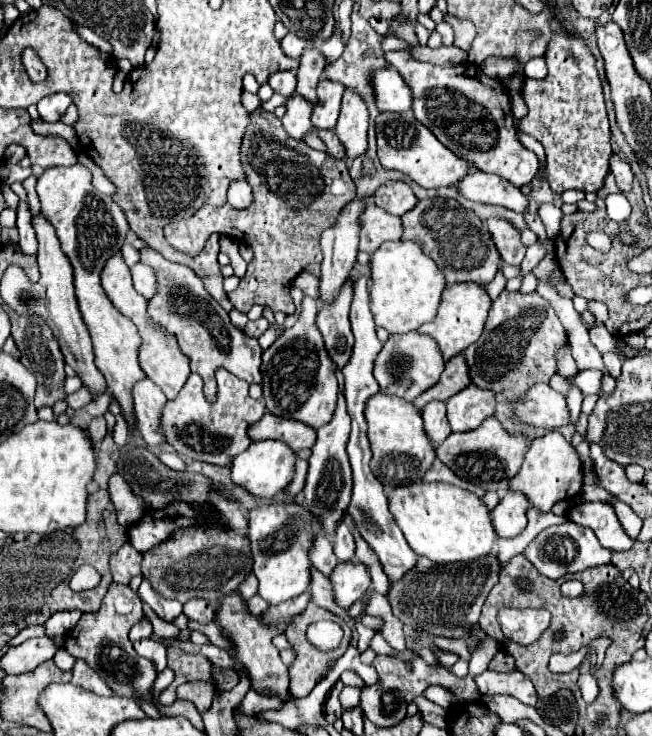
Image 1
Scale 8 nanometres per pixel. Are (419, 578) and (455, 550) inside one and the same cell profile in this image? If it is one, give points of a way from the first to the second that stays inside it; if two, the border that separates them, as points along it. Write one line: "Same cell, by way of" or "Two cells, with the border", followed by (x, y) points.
Two cells, with the border (418, 557), (428, 558), (429, 560), (436, 562), (437, 564), (450, 564), (455, 562), (473, 561), (477, 558), (485, 557), (487, 554), (494, 552)

